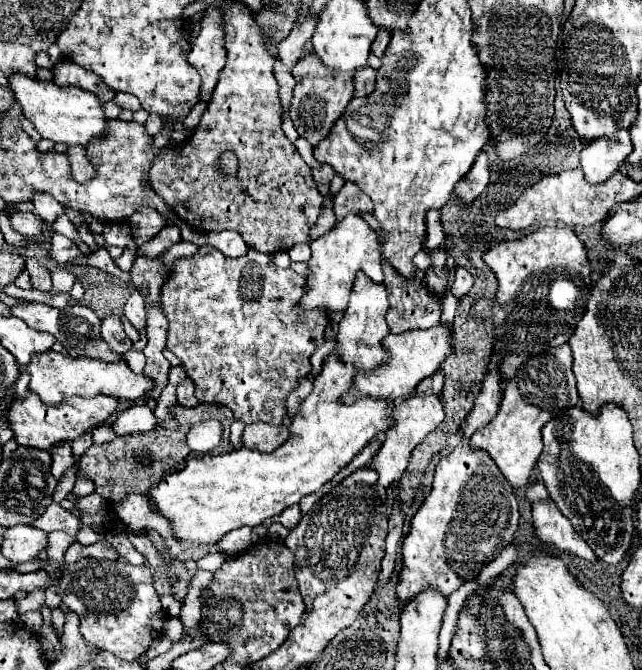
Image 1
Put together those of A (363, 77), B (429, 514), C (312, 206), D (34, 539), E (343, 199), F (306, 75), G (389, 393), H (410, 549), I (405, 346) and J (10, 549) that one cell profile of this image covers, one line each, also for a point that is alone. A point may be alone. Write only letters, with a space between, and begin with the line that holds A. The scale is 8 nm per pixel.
A
B H
C
D J
E
F
G I

